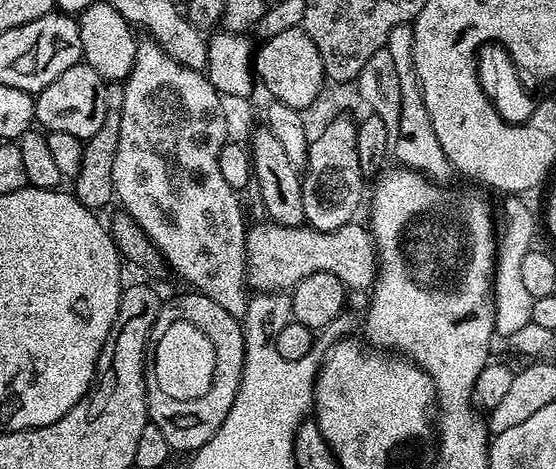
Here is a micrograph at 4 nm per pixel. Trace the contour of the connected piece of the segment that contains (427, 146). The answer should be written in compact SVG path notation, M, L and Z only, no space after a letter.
M402 24L395 26L389 32L387 49L392 55L392 61L396 66L397 78L401 87L401 119L398 123L398 134L392 145L394 159L400 165L422 172L428 179L436 182L445 182L453 169L448 162L448 156L437 139L436 130L433 129L432 118L425 107L423 91L416 74L416 66L413 62L413 26Z

